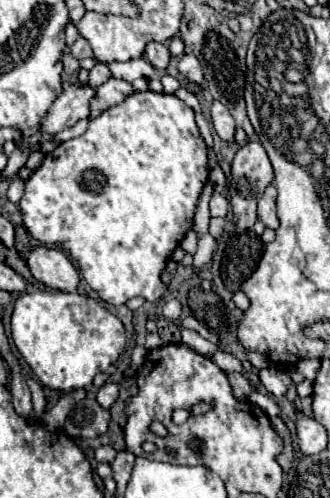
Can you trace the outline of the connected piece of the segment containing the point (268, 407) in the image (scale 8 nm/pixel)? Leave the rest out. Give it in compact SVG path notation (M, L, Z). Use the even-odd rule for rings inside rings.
M252 391L249 396L250 402L254 403L257 407L260 407L264 412L269 416L279 416L280 408L279 406L272 400L271 397L265 394L261 394L257 391Z

